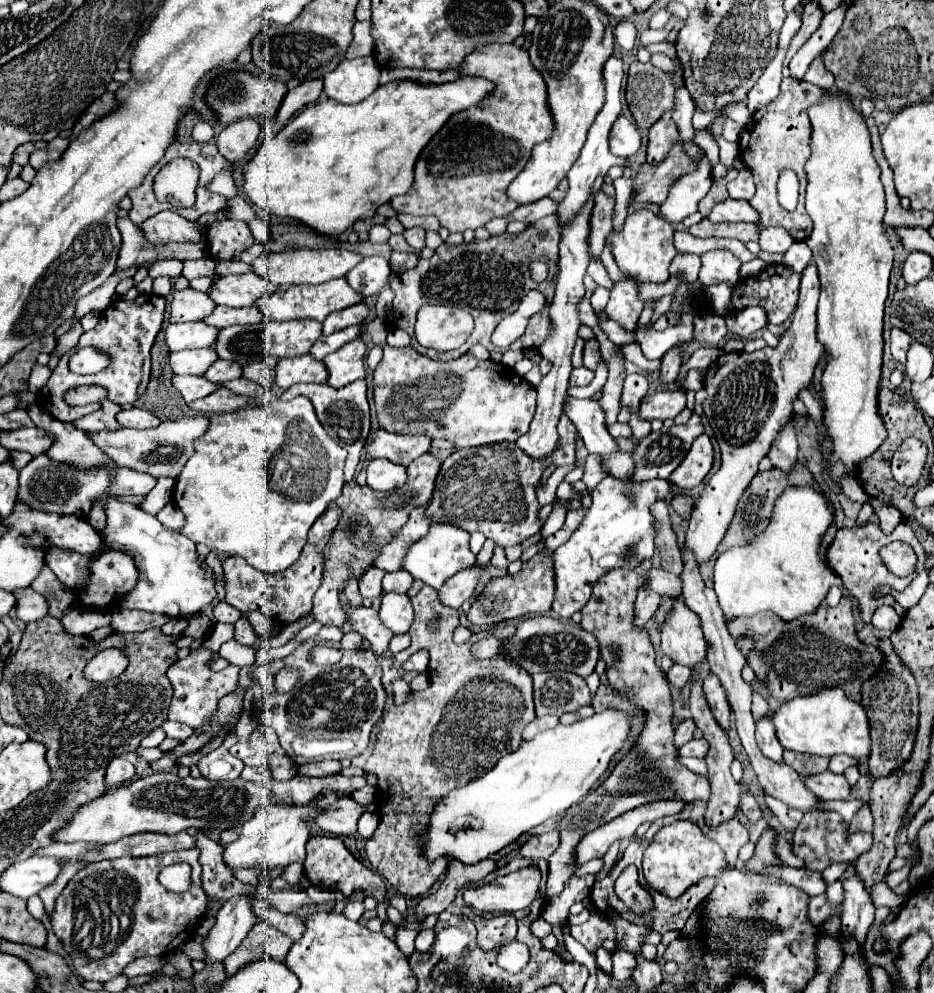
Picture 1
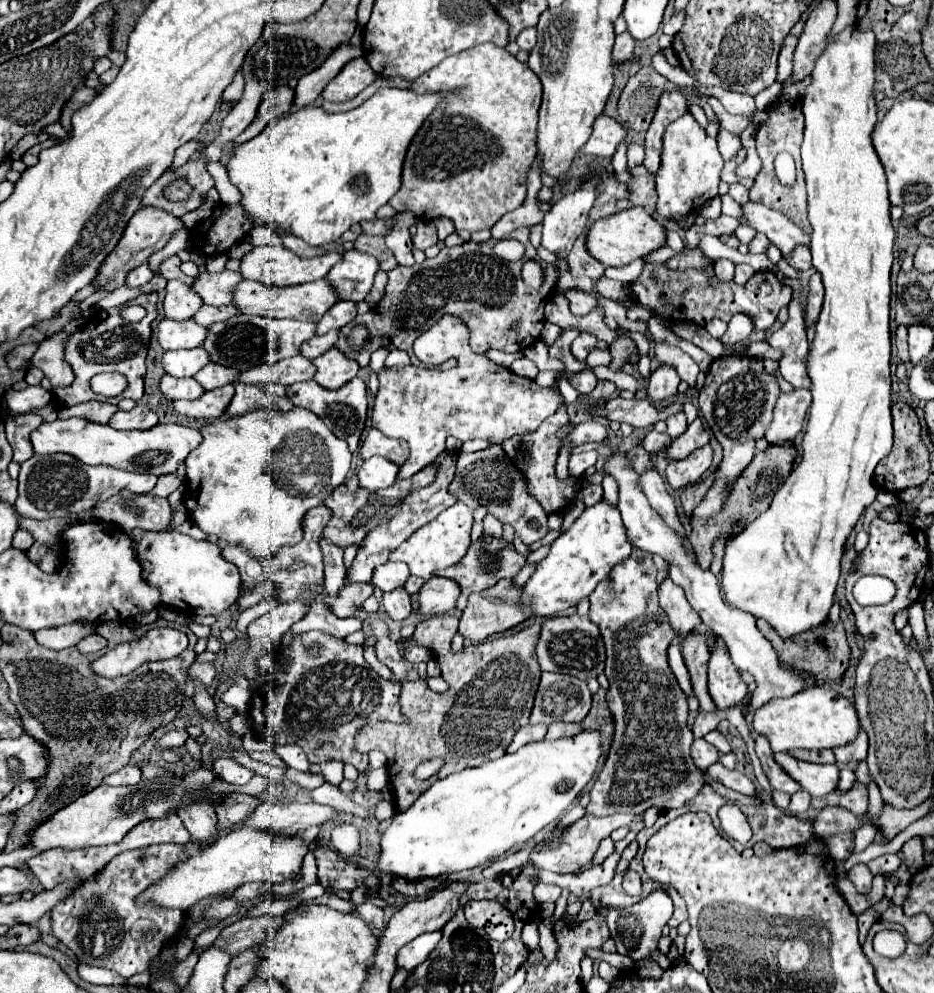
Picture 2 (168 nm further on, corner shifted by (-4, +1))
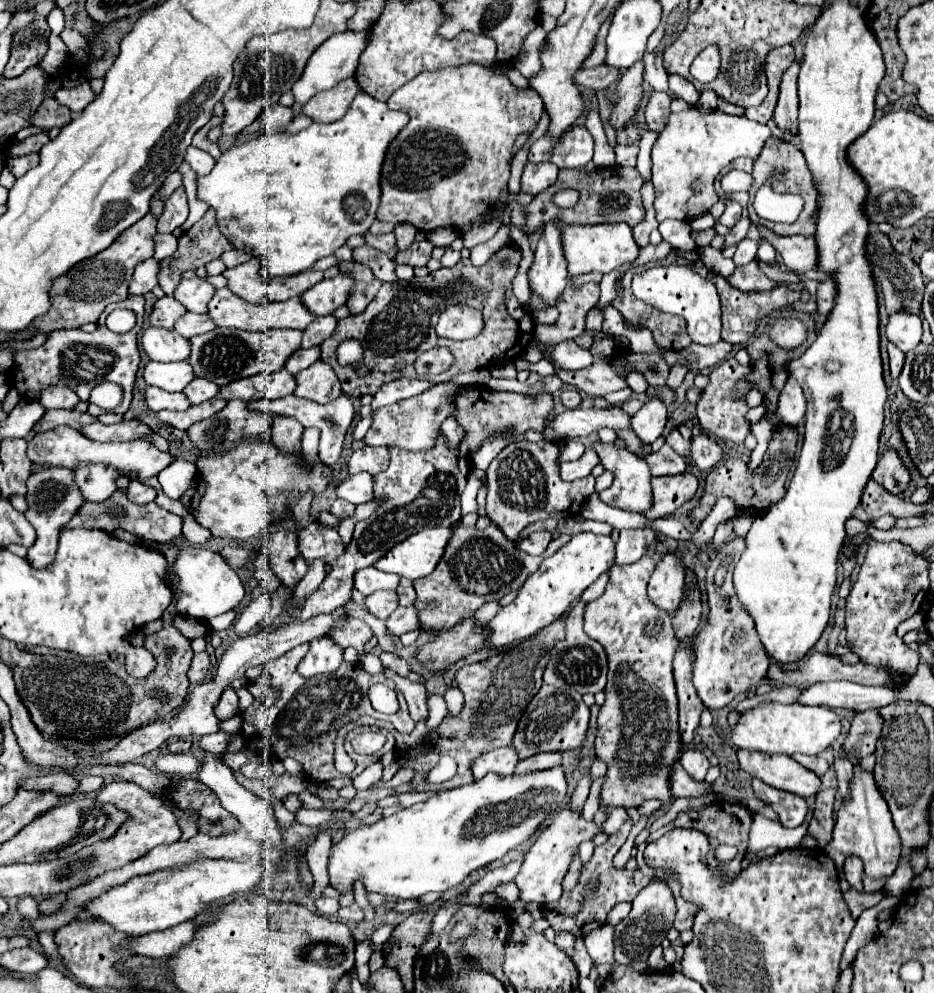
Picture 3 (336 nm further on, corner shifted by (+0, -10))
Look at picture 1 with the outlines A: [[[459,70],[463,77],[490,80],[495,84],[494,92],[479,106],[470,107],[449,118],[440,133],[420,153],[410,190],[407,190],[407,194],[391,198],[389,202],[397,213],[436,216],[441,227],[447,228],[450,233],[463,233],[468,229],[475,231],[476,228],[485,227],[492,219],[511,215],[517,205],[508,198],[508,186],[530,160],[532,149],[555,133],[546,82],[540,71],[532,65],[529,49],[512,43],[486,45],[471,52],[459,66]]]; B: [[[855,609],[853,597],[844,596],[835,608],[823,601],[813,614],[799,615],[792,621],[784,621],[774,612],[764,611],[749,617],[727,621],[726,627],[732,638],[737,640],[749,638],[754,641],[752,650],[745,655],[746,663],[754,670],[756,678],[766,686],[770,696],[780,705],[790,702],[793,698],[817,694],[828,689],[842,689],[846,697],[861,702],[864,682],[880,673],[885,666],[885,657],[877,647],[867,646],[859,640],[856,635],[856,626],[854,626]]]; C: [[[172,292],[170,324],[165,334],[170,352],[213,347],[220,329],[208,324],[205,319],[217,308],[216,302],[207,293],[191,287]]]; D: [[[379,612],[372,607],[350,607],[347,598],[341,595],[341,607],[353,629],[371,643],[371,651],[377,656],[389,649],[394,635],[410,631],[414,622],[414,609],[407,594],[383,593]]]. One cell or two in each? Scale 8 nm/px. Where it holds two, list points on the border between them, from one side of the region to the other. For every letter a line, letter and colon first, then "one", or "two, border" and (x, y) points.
A: one
B: one
C: two, border (204, 321), (188, 320), (170, 323)
D: two, border (379, 612), (379, 619), (395, 634)

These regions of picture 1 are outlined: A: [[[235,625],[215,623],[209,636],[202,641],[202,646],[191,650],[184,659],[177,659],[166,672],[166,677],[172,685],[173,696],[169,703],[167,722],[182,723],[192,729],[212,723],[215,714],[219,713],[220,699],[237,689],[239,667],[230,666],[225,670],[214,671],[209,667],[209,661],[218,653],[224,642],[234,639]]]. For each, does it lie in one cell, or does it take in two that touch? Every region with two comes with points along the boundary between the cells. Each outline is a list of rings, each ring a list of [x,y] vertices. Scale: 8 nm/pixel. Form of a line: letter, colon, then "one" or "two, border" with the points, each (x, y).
A: one

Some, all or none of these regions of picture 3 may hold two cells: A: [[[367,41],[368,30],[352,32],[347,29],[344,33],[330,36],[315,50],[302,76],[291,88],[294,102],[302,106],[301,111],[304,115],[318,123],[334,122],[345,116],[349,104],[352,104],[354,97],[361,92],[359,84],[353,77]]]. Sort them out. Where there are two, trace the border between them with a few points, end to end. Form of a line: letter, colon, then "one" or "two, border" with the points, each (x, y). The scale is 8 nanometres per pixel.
A: two, border (352, 77), (346, 77), (331, 88), (323, 89), (316, 93), (302, 106)

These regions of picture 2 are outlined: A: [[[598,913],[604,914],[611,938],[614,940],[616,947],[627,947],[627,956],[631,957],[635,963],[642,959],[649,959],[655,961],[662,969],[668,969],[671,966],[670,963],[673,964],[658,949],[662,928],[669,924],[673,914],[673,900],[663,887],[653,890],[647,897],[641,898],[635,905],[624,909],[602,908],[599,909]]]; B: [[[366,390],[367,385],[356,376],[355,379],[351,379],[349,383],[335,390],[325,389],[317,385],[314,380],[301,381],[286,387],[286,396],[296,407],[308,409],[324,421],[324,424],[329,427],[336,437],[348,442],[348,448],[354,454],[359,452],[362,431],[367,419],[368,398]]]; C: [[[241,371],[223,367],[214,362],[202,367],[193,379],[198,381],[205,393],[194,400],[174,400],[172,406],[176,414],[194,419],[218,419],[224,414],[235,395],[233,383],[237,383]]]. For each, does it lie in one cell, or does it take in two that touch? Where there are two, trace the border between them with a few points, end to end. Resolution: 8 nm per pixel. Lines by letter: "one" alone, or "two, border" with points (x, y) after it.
A: one
B: one
C: two, border (232, 384), (224, 384), (218, 388), (205, 391)

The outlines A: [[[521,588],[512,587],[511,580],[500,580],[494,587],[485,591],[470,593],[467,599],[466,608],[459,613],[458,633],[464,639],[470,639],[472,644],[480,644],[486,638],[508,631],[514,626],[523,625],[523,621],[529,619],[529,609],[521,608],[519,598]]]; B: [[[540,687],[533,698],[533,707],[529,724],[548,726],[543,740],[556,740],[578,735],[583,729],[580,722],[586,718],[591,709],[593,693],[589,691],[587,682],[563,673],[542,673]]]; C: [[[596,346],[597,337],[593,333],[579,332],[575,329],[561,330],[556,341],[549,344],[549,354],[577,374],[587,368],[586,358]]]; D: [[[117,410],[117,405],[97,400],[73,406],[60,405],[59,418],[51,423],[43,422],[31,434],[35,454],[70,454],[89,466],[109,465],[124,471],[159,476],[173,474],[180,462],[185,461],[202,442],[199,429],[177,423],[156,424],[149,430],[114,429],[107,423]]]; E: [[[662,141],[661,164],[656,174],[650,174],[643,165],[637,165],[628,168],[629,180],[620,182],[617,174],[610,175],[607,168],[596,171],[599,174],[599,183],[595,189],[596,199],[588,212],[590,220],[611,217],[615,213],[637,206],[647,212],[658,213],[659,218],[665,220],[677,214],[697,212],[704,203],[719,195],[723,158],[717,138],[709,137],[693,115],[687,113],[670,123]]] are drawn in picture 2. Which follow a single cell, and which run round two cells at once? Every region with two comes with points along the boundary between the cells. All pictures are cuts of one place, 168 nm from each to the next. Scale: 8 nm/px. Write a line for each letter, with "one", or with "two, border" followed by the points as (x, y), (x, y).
A: one
B: two, border (579, 724), (577, 722), (555, 721), (548, 726)
C: two, border (579, 332), (571, 341), (569, 351), (576, 359), (585, 361)
D: two, border (58, 418), (79, 416), (91, 422), (106, 424)
E: two, border (655, 174), (656, 193), (655, 211)

